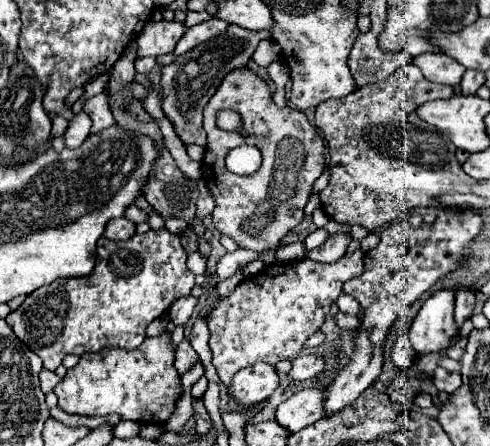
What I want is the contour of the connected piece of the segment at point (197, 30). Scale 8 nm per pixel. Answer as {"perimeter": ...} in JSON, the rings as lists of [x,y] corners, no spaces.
{"perimeter":[[[211,18],[211,20],[205,20],[201,24],[195,24],[191,28],[185,30],[185,34],[181,36],[181,40],[177,42],[173,54],[179,56],[183,52],[187,52],[189,48],[195,48],[197,44],[201,44],[203,40],[209,40],[213,36],[217,36],[217,32],[225,32],[227,28],[227,22],[223,20],[217,20],[217,18]]]}

